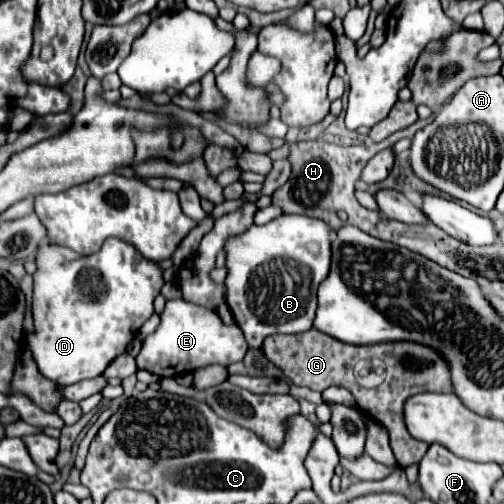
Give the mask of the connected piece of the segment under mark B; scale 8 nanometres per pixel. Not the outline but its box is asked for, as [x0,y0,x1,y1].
[226,215,332,349]

